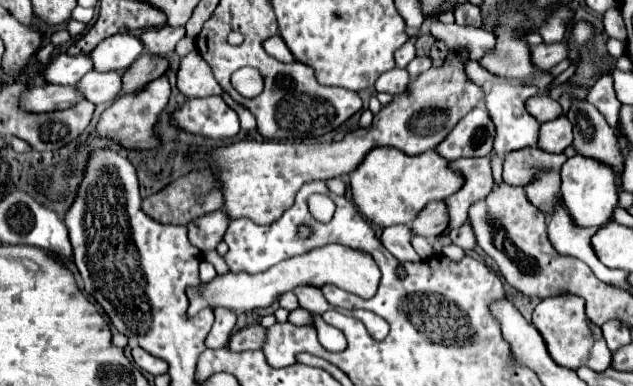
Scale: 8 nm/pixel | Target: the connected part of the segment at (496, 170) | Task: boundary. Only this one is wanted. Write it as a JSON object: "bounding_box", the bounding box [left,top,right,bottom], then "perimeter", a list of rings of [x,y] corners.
{"bounding_box":[489,151,503,183],"perimeter":[[[494,151],[489,154],[491,159],[493,178],[496,183],[503,182],[502,170],[503,170],[503,159],[499,157]]]}

